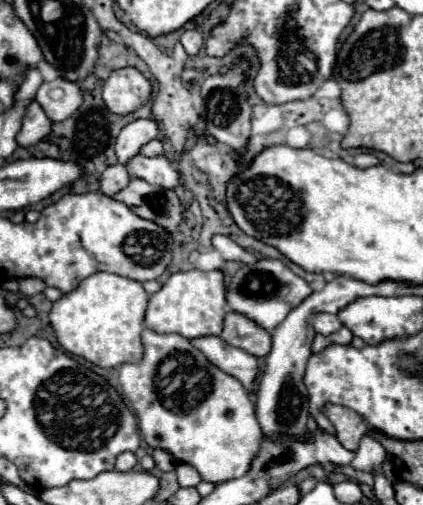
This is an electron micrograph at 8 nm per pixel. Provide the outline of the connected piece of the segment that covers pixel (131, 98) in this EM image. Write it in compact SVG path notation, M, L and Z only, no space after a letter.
M120 68L104 84L104 104L112 114L126 116L148 104L152 94L150 80L136 68Z

